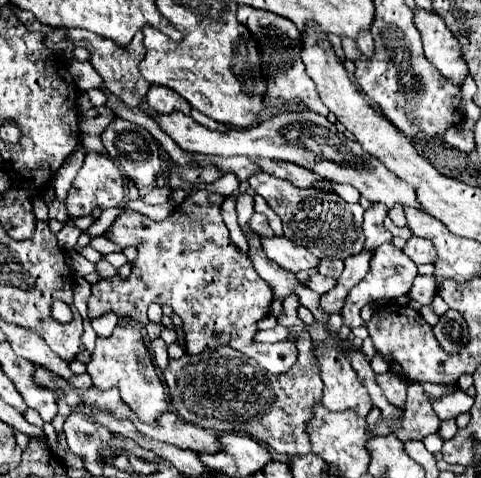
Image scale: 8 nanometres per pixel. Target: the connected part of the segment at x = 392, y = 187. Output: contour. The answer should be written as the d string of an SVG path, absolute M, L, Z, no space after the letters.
M281 112L273 118L249 128L249 130L229 130L229 132L213 132L201 124L197 124L191 116L185 114L159 114L155 118L159 128L169 134L183 150L213 154L213 156L263 156L285 160L297 166L311 170L313 174L355 186L363 198L369 202L381 202L391 210L393 206L401 208L417 208L423 210L415 198L415 190L399 180L393 172L389 172L377 158L365 154L359 142L349 140L335 124L331 124L325 116L315 112Z

